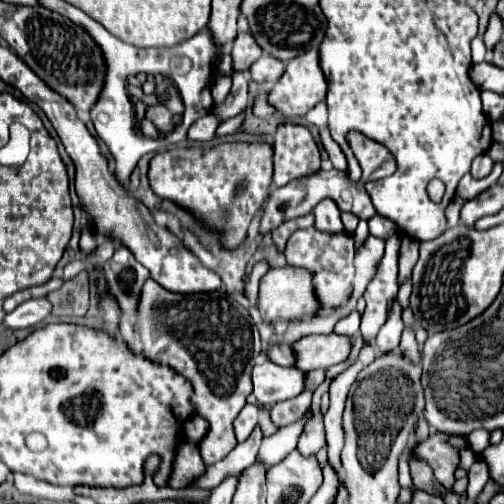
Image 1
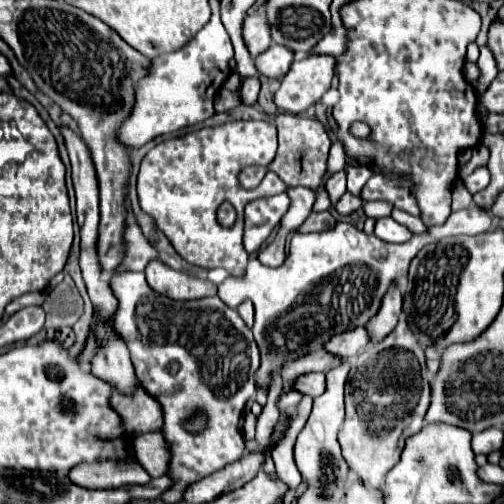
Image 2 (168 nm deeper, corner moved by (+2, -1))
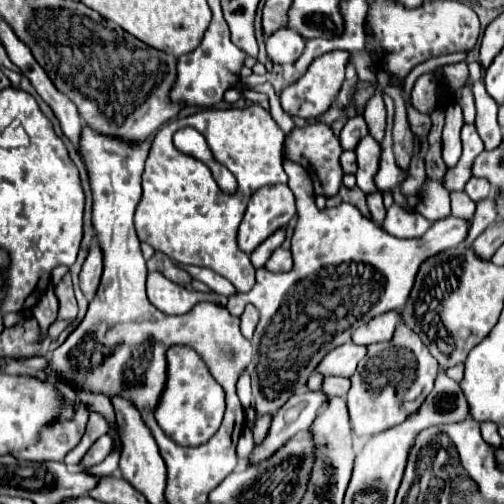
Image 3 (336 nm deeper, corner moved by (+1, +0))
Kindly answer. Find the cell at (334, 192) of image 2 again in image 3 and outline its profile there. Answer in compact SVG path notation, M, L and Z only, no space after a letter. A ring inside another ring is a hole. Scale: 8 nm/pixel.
M345 150L341 154L341 166L343 166L345 174L355 174L355 170L357 170L357 154L355 154L355 150Z

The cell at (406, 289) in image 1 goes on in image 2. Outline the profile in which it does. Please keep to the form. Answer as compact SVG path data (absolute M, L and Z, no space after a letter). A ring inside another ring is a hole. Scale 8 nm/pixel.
M402 317L388 337L350 361L352 369L344 395L346 419L338 441L350 471L364 479L368 487L382 487L386 473L400 459L406 435L416 435L424 427L424 415L430 405L426 357Z

